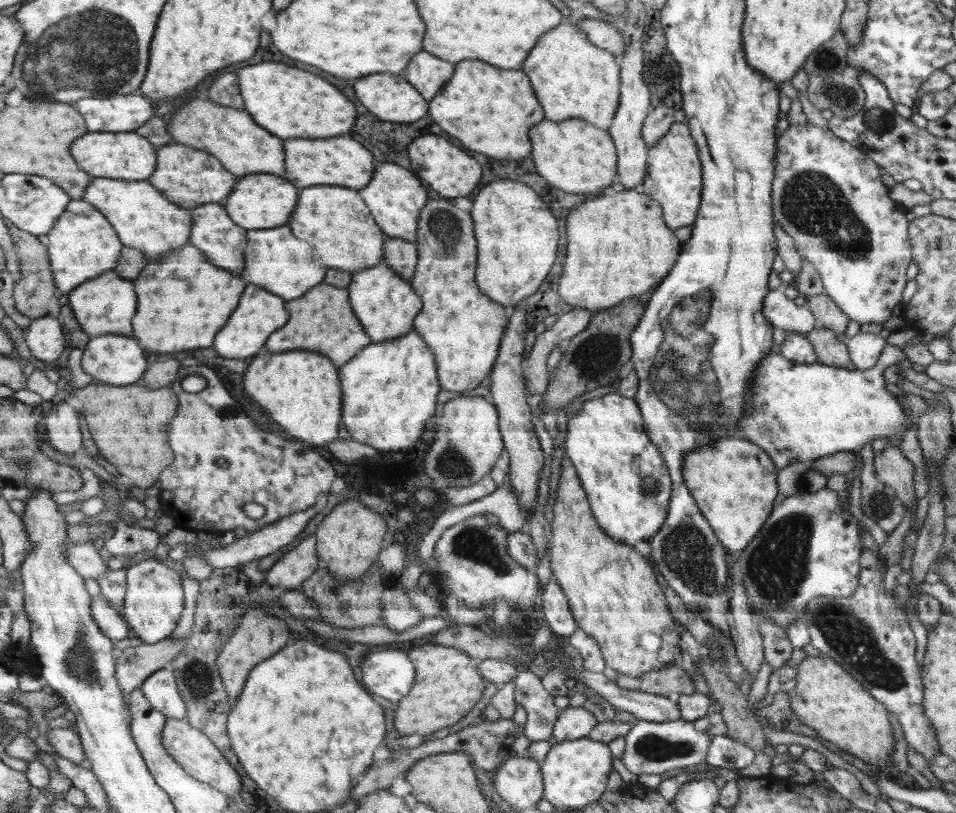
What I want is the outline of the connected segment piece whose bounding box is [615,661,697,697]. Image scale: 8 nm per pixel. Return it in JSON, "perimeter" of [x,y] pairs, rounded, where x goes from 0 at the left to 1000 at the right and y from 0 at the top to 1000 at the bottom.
{"perimeter":[[[707,813],[698,817],[690,824],[681,824],[673,831],[656,831],[647,827],[643,840],[649,846],[657,849],[671,849],[680,854],[701,856],[702,851],[708,851],[711,855],[721,855],[728,850],[724,833]]]}

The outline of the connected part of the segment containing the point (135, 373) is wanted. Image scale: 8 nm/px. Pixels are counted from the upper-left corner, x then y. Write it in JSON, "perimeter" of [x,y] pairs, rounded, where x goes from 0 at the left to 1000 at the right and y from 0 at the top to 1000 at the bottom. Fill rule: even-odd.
{"perimeter":[[[113,411],[107,415],[95,416],[89,428],[87,451],[92,460],[99,462],[101,470],[111,470],[121,475],[132,475],[146,470],[157,453],[152,431],[146,421],[138,415],[126,411]]]}

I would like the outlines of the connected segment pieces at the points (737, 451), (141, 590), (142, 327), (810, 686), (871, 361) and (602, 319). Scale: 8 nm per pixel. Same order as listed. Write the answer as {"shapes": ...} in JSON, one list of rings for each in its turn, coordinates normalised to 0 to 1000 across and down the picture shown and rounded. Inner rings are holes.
{"shapes":[[[[774,535],[721,554],[714,567],[714,583],[745,652],[770,681],[782,673],[810,630],[815,610],[814,576],[798,550]]],[[[159,685],[134,700],[133,718],[130,758],[137,772],[150,790],[167,792],[174,788],[186,772],[186,765],[190,763],[190,753],[195,748],[190,708],[167,686]]],[[[199,298],[190,312],[178,312],[169,325],[157,325],[142,344],[146,386],[142,386],[142,413],[165,433],[190,433],[222,428],[228,408],[241,396],[249,369],[258,354],[256,339],[247,339],[218,322],[213,309]],[[190,342],[190,359],[188,359]]],[[[846,807],[834,820],[831,857],[826,856],[827,871],[835,889],[850,895],[856,905],[874,916],[895,932],[927,945],[933,920],[935,903],[929,891],[929,873],[924,863],[914,859],[893,831],[889,830],[868,808]]],[[[895,411],[885,419],[886,429],[889,432],[890,444],[894,453],[908,455],[912,453],[919,442],[923,431],[928,424],[925,416],[918,411]]],[[[660,365],[645,376],[624,383],[609,408],[594,417],[588,428],[579,465],[574,469],[564,501],[581,503],[583,508],[598,497],[600,490],[649,467],[646,458],[662,434],[662,426],[659,426],[657,416],[676,384],[676,370],[677,365]]]]}

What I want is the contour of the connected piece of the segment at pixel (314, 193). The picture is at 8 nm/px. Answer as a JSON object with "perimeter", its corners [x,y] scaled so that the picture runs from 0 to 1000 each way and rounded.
{"perimeter":[[[354,228],[326,229],[316,234],[313,241],[310,268],[304,267],[305,273],[301,273],[301,277],[310,293],[318,294],[331,305],[339,327],[370,337],[397,325],[402,303],[401,283],[395,280],[396,274],[374,234]]]}

